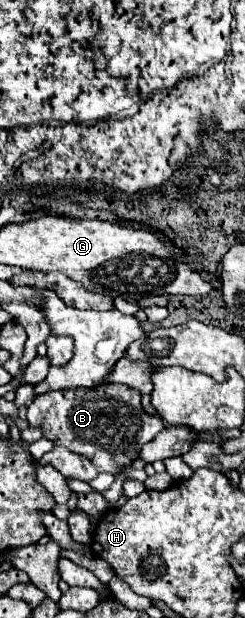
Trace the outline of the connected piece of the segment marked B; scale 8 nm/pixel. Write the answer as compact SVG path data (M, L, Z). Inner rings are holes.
M100 384L92 388L78 390L50 390L50 394L38 394L26 412L28 426L38 426L44 432L44 438L52 440L54 446L64 446L70 452L86 456L98 472L118 474L124 466L128 468L134 460L142 444L150 442L162 428L164 422L144 412L140 404L140 394L126 384Z

